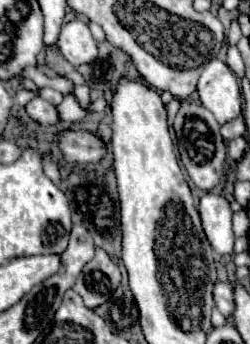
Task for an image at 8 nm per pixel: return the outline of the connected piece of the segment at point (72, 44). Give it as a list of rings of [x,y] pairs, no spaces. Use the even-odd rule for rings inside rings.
[[[71,20],[61,28],[57,50],[69,64],[81,66],[95,60],[97,42],[93,40],[89,26],[83,20]]]

